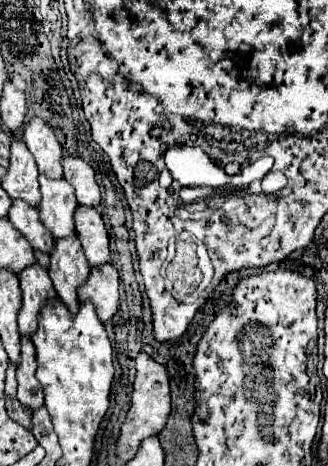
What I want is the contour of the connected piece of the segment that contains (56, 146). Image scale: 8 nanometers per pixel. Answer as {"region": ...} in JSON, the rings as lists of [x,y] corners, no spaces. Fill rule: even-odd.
{"region":[[[32,117],[24,129],[24,143],[34,155],[42,175],[50,179],[62,179],[62,145],[58,143],[54,131],[38,117]]]}

